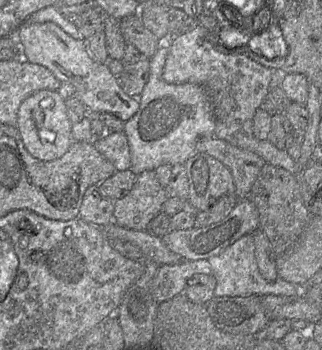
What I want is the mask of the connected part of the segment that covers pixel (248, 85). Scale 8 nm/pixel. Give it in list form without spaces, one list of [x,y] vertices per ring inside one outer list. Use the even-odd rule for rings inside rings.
[[[198,24],[192,31],[173,37],[170,35],[163,79],[170,84],[194,83],[205,89],[213,106],[216,138],[253,152],[266,163],[300,176],[299,164],[287,151],[278,149],[268,139],[257,139],[253,133],[253,117],[271,90],[273,71],[246,55],[229,52],[218,43],[215,31]]]

